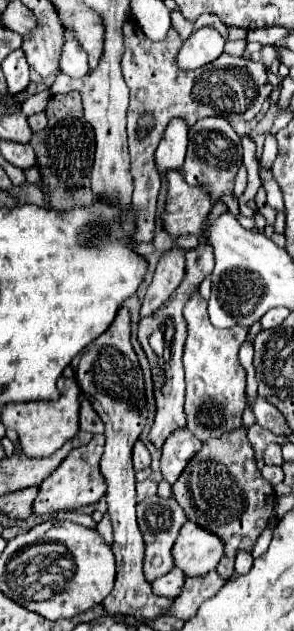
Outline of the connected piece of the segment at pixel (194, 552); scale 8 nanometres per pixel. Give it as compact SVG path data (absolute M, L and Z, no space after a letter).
M186 523L172 547L174 563L188 577L216 569L222 557L222 541L196 523Z

